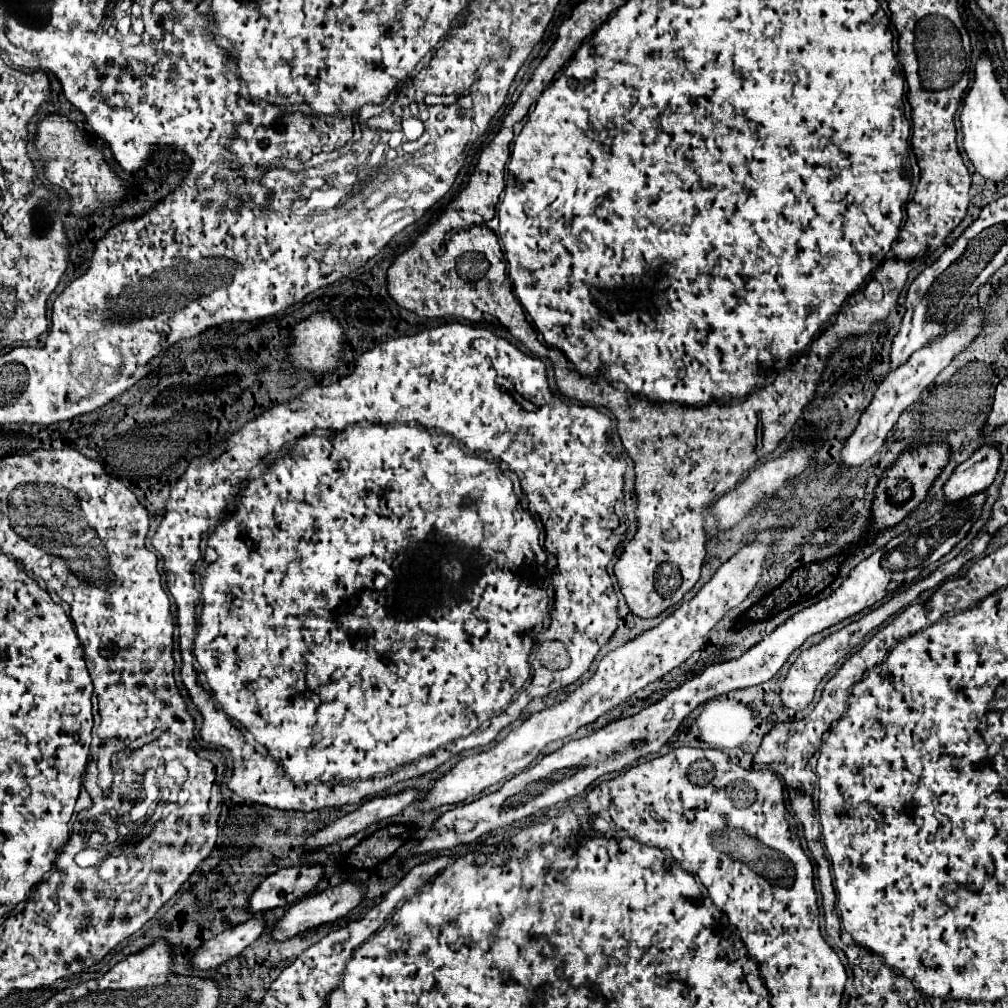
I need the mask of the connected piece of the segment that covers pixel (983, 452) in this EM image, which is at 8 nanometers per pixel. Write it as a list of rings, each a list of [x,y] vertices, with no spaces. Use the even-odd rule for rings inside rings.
[[[984,444],[980,446],[964,464],[960,464],[950,480],[944,486],[946,502],[956,502],[964,496],[976,494],[980,490],[986,490],[1000,468],[1002,454],[998,450],[998,444]]]

